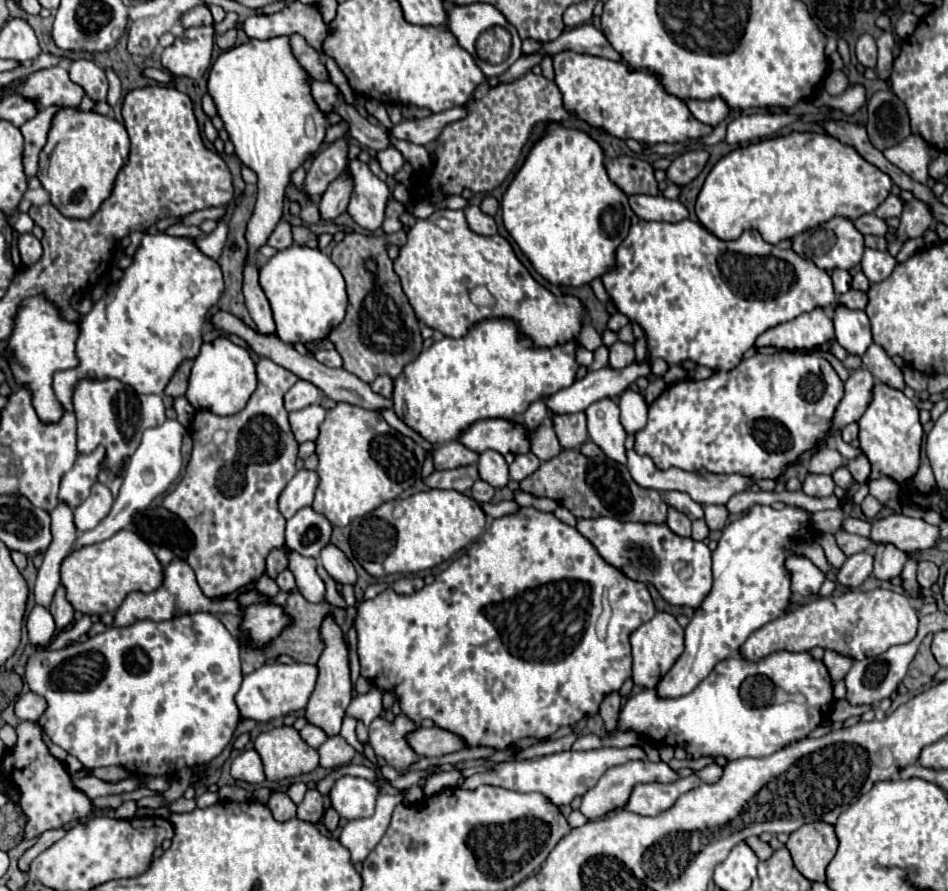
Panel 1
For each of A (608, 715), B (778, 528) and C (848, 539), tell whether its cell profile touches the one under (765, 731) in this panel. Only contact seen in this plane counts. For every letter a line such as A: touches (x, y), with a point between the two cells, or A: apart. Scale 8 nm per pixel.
A: touches (618, 719)
B: touches (696, 685)
C: apart

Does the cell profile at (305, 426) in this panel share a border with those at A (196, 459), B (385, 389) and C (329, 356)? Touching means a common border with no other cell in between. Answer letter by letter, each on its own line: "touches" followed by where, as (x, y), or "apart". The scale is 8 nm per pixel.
A: touches (291, 430)
B: apart
C: apart

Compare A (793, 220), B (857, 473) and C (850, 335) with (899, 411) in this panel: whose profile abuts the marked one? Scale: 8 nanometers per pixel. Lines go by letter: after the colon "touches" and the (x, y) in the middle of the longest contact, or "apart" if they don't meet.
A: apart
B: touches (869, 463)
C: apart

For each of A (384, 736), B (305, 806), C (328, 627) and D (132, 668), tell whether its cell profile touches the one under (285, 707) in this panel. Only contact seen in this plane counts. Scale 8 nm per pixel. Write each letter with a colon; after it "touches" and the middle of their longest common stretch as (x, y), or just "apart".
A: apart
B: apart
C: touches (315, 685)
D: touches (235, 697)

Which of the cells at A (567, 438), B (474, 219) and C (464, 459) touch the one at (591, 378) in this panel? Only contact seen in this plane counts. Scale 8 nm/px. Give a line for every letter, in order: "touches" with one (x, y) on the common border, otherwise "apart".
A: touches (569, 413)
B: apart
C: apart

